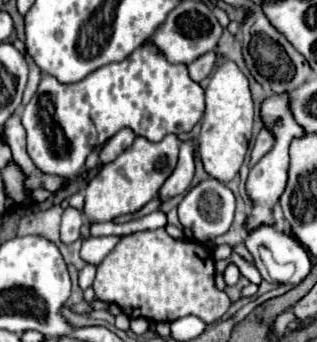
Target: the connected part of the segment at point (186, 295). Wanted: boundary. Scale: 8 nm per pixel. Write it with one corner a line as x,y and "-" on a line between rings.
165,228
124,236
102,260
94,280
96,296
116,302
128,318
172,322
182,316
198,316
206,324
220,320
230,308
226,292
214,286
214,256
196,240
174,240

